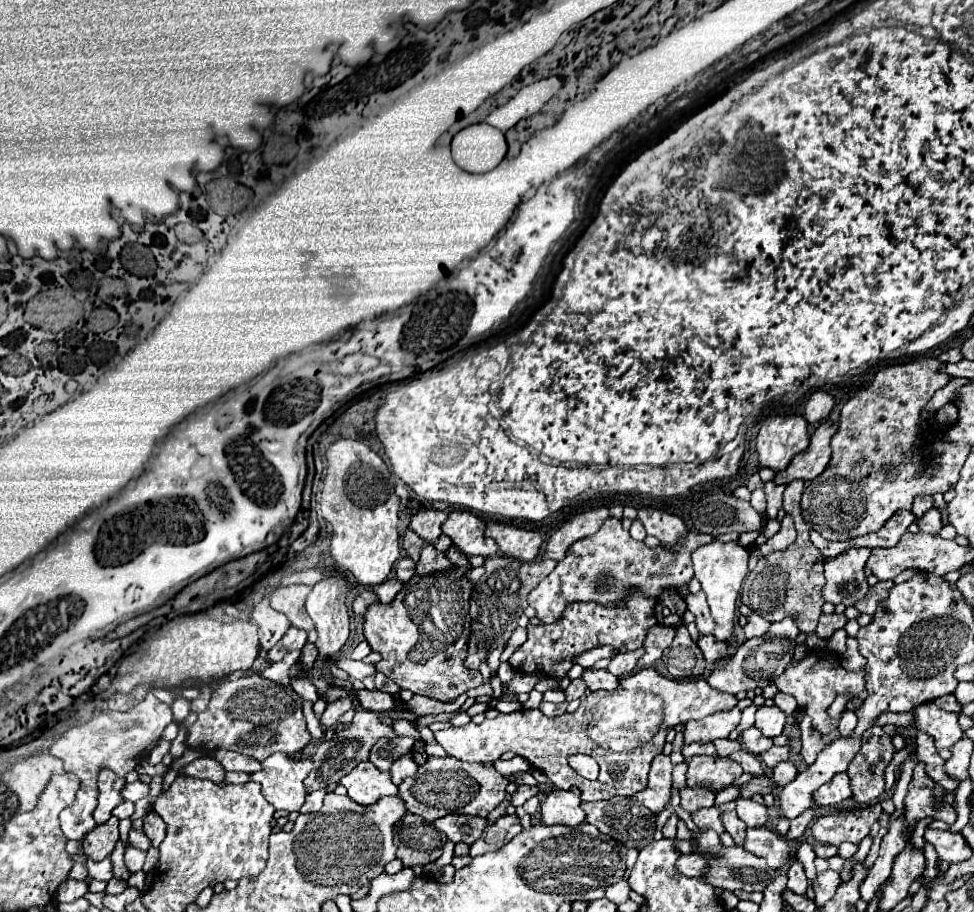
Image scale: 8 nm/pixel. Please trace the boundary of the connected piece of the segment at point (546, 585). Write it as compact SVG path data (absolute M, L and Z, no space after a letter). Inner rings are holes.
M609 517L595 535L583 537L569 547L567 557L529 593L527 601L537 611L541 623L553 623L561 619L561 613L571 603L589 601L617 605L627 601L631 589L639 589L647 599L657 599L665 589L677 589L685 599L689 595L687 585L693 579L691 553L709 541L713 541L711 535L689 533L685 543L677 545L673 551L665 551L663 547L649 549L643 541L635 541L629 531L621 527L619 519Z

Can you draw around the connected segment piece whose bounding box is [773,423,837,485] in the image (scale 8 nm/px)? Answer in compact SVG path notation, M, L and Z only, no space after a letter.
M821 423L817 427L817 431L811 435L811 445L807 447L805 453L797 455L789 467L785 471L779 471L775 475L775 483L791 483L795 479L801 481L811 481L813 477L817 477L829 463L831 459L831 447L829 447L829 439L831 435L837 431L837 427L829 427L827 423Z

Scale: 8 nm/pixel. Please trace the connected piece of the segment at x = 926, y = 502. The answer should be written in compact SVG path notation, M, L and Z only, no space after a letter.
M923 495L923 497L915 497L915 501L913 501L913 513L917 515L917 517L923 517L929 509L933 509L935 507L935 503L933 503L933 497L927 497L927 495Z

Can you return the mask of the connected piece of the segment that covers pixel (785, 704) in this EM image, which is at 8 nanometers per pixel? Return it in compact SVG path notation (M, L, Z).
M777 693L777 695L775 695L775 705L777 705L781 711L785 711L787 715L791 715L791 713L795 711L795 707L797 707L797 701L795 701L795 697L791 697L791 695L787 695L787 693Z

